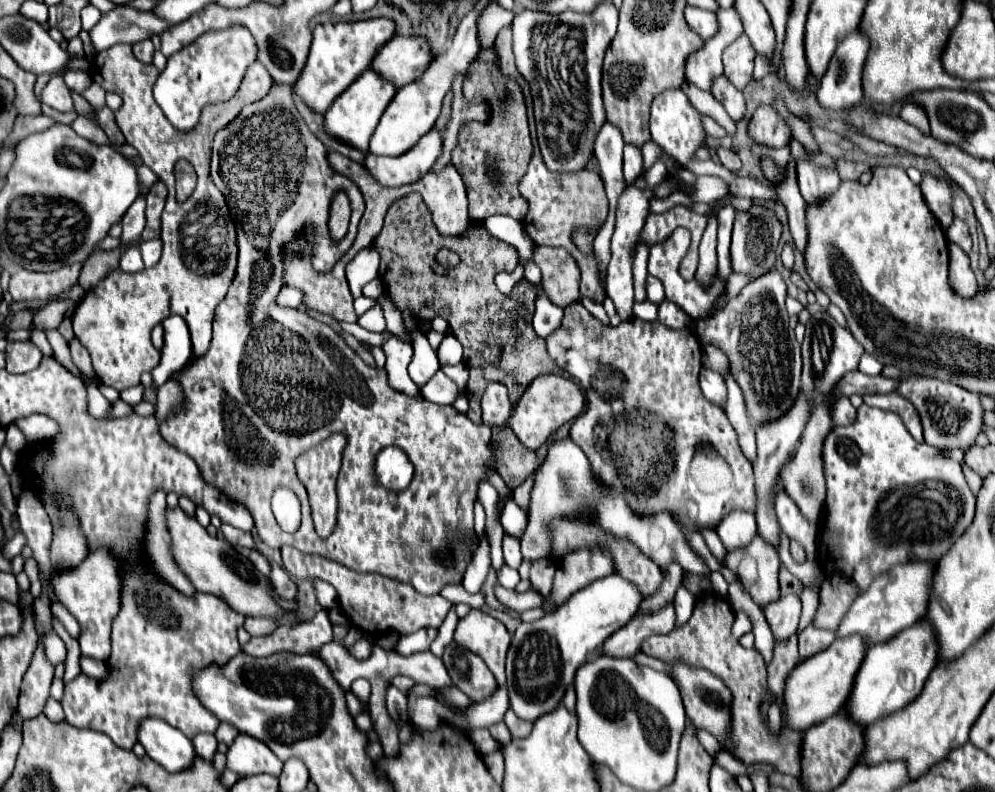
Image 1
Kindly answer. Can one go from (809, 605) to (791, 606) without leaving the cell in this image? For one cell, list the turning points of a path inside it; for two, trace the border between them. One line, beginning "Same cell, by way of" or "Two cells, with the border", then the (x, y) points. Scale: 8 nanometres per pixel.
Two cells, with the border (796, 634), (796, 630), (802, 613), (802, 602), (799, 596)

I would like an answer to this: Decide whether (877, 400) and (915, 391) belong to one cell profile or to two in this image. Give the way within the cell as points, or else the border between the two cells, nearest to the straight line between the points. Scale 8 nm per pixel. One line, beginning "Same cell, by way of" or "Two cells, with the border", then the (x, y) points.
Two cells, with the border (896, 392), (909, 399), (919, 412), (923, 426), (924, 442)

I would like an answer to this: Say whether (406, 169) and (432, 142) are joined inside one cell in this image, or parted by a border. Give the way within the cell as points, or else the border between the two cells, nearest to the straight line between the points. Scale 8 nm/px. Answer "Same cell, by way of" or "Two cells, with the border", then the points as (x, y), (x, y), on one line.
Same cell, by way of (422, 159)

